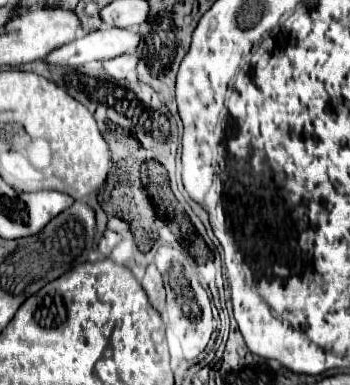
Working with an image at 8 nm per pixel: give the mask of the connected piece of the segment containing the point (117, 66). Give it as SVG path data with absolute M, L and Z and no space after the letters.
M122 55L112 61L104 61L104 69L114 77L114 79L124 79L128 73L134 71L138 63L138 55Z

